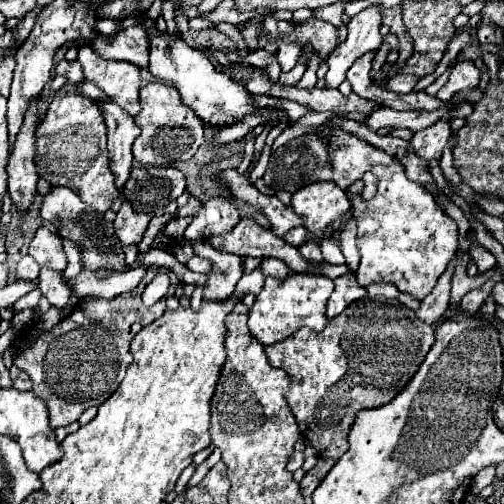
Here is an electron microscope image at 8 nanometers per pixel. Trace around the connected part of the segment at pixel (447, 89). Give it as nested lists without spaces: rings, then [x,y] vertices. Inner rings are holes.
[[[458,61],[450,73],[448,83],[438,91],[438,99],[440,101],[450,101],[454,93],[462,91],[462,89],[470,89],[470,87],[478,87],[480,83],[480,71],[476,69],[476,65],[472,61]]]

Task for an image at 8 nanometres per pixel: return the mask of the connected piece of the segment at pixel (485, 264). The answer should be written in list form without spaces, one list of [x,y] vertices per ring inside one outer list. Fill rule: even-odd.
[[[477,242],[471,244],[469,253],[471,259],[474,259],[476,265],[478,265],[478,273],[484,273],[484,271],[496,267],[496,263],[498,263],[496,257],[488,249],[484,249],[482,245],[478,245]]]

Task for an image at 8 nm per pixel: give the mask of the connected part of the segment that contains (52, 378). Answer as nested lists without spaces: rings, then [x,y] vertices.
[[[146,265],[146,275],[134,291],[120,293],[114,299],[84,297],[78,309],[64,317],[60,323],[56,323],[50,331],[32,335],[32,325],[26,327],[20,337],[14,339],[14,365],[30,375],[34,383],[32,391],[48,405],[52,429],[78,421],[78,417],[88,407],[102,405],[118,389],[120,381],[124,379],[126,365],[132,357],[130,341],[140,329],[156,321],[166,309],[166,299],[152,307],[146,307],[140,299],[140,293],[148,285],[148,279],[154,279],[154,275],[160,271],[166,271],[170,275],[170,293],[174,295],[180,283],[176,273],[168,267]]]

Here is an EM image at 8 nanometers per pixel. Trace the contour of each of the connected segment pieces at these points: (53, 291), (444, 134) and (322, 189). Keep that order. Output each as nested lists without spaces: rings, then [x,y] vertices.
[[[40,269],[38,287],[40,287],[42,295],[48,297],[50,305],[62,309],[62,307],[68,303],[70,287],[68,287],[68,283],[64,281],[64,277],[62,277],[60,271],[54,271],[54,269]]]
[[[438,121],[436,125],[430,125],[428,129],[420,129],[420,133],[414,133],[410,143],[414,147],[414,153],[426,163],[430,163],[440,161],[442,149],[446,147],[450,135],[452,135],[450,125],[446,121]]]
[[[332,181],[310,183],[292,195],[292,209],[306,217],[306,227],[314,233],[322,233],[328,225],[342,229],[346,221],[342,217],[350,209],[346,193]]]

